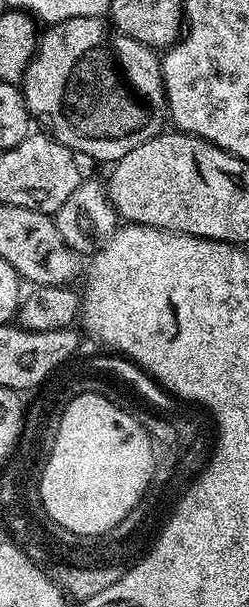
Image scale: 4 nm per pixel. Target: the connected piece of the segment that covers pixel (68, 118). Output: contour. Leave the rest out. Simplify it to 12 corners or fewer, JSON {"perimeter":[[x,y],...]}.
{"perimeter":[[105,19],[39,35],[22,93],[77,155],[115,164],[165,129],[151,46]]}

